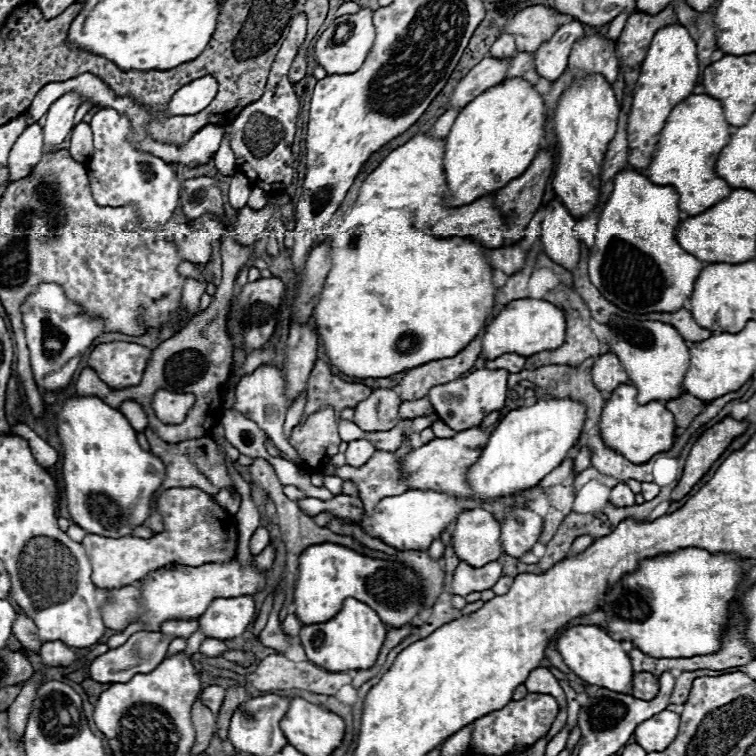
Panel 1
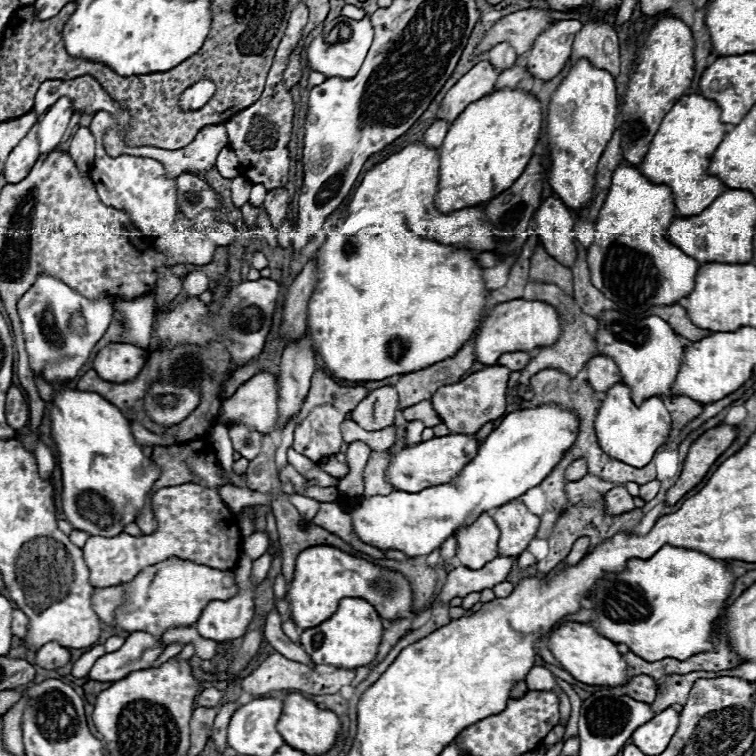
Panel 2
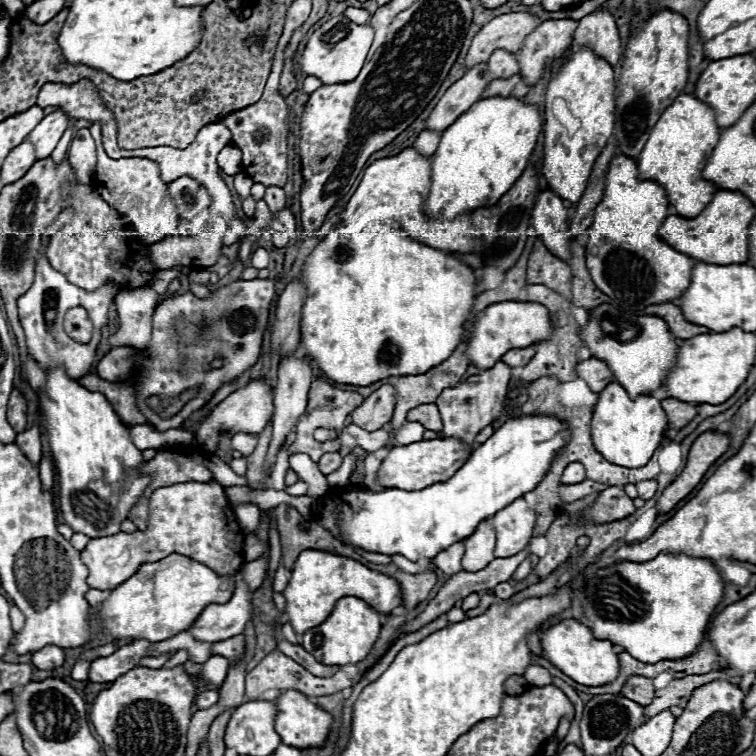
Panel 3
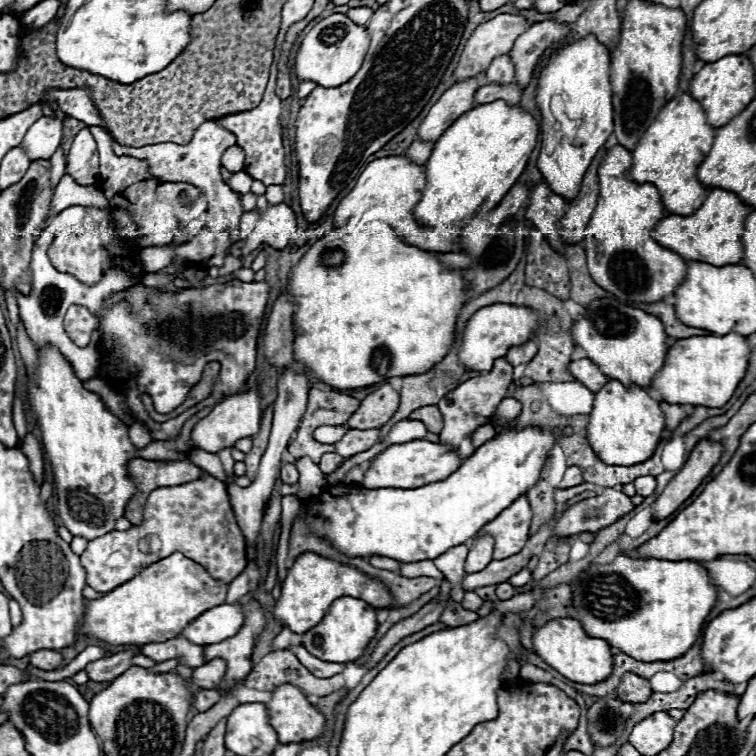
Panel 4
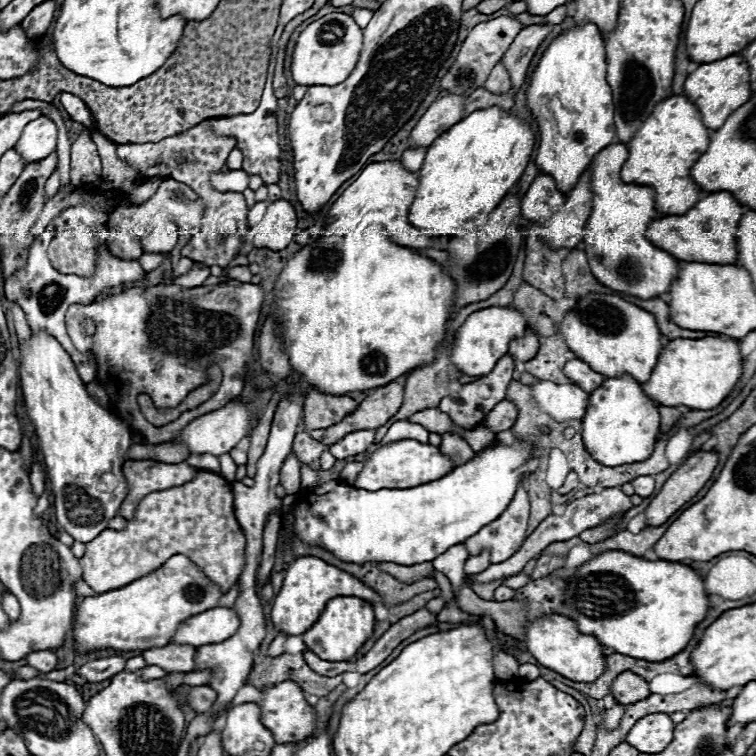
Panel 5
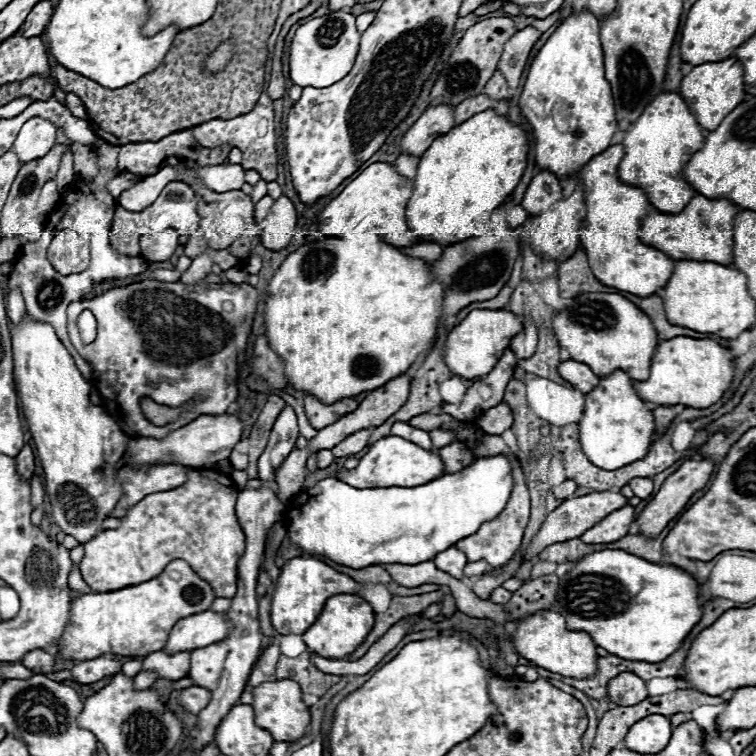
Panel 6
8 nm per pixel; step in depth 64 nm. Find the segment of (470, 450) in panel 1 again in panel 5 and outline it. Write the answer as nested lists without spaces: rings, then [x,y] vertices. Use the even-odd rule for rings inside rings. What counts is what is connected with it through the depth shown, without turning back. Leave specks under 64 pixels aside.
[[[400,440],[378,448],[370,460],[364,462],[360,476],[352,486],[362,486],[364,490],[380,490],[382,486],[420,486],[422,482],[432,482],[434,478],[442,478],[442,474],[450,474],[452,468],[450,458],[446,458],[438,446],[422,444],[418,440]]]

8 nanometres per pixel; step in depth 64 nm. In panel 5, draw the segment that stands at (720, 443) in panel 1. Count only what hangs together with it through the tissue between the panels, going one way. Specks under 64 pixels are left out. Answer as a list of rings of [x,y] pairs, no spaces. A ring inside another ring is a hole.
[[[698,450],[694,452],[662,486],[656,498],[646,508],[646,524],[660,526],[664,524],[676,510],[680,510],[690,498],[698,494],[698,490],[710,480],[714,468],[718,464],[716,452]]]

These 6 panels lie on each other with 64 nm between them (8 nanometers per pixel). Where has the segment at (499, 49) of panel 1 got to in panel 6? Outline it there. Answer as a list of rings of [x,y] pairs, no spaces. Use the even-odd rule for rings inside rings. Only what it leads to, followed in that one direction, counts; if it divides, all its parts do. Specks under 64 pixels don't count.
[[[498,70],[494,72],[494,76],[484,86],[484,94],[488,94],[494,100],[506,100],[508,98],[508,84],[506,84],[504,76]]]

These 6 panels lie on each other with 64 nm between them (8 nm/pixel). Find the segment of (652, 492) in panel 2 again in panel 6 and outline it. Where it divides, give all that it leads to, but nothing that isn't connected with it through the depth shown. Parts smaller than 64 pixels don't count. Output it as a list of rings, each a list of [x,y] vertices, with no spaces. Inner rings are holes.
[[[632,478],[630,480],[630,488],[634,490],[634,494],[638,498],[648,498],[652,494],[652,480],[650,478]]]

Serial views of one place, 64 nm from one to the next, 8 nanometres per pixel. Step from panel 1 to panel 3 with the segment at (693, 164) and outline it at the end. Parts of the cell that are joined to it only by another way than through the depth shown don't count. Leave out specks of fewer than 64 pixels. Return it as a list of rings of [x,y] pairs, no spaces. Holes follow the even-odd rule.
[[[690,94],[678,96],[674,104],[664,110],[644,150],[640,152],[636,160],[638,176],[642,180],[654,180],[656,184],[664,186],[676,212],[686,218],[694,218],[694,214],[700,214],[706,208],[706,202],[710,202],[710,198],[718,192],[714,182],[702,178],[702,166],[706,166],[710,150],[714,150],[718,144],[718,134],[720,126],[716,124],[716,114],[708,104]]]

